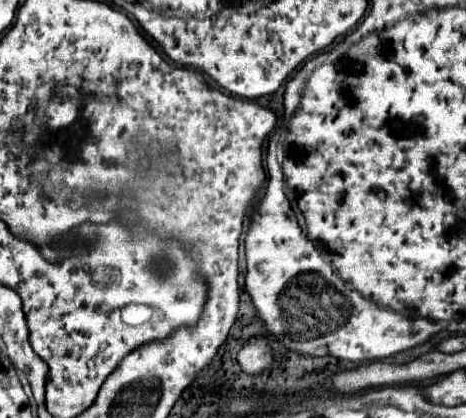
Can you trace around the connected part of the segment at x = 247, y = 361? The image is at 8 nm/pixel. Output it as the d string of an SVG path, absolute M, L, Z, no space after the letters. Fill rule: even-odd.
M251 336L249 342L239 350L237 362L247 374L261 374L273 364L273 348L265 336Z

